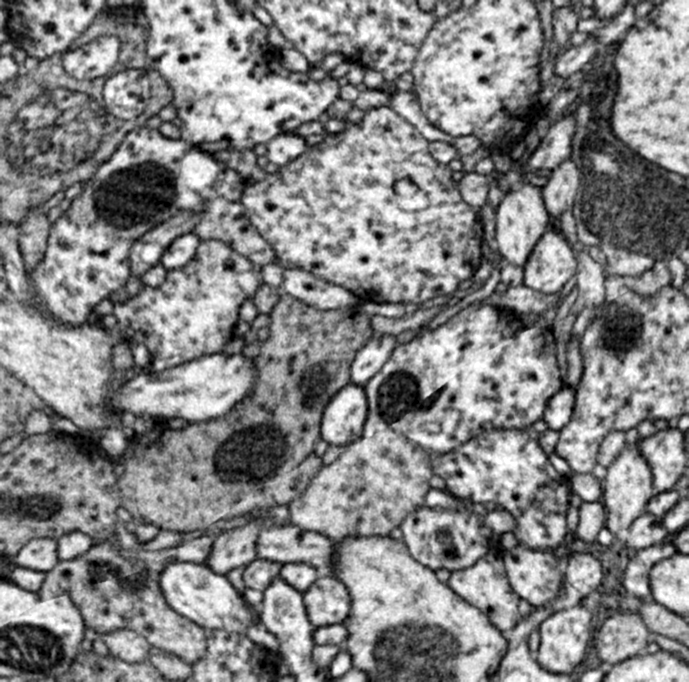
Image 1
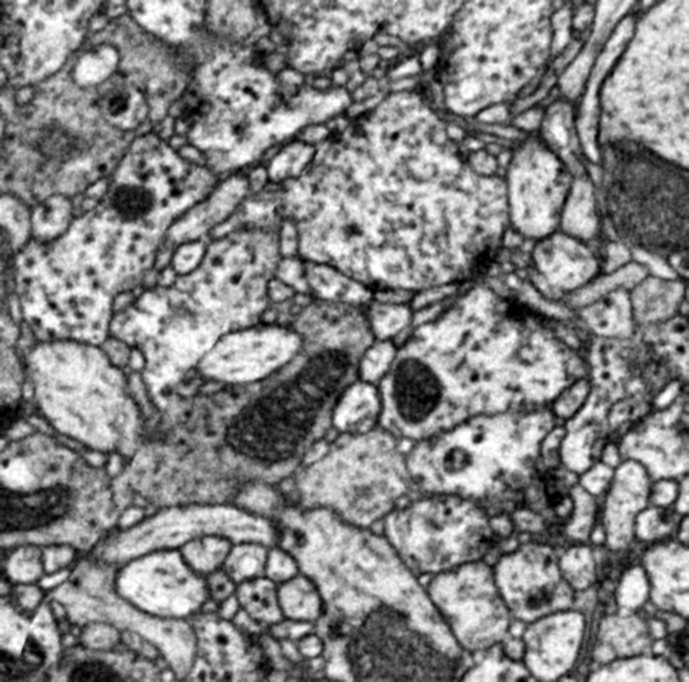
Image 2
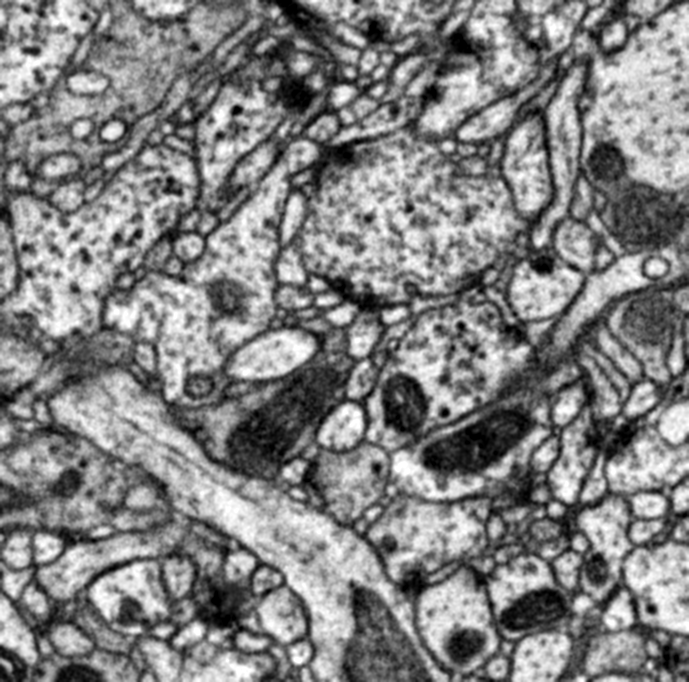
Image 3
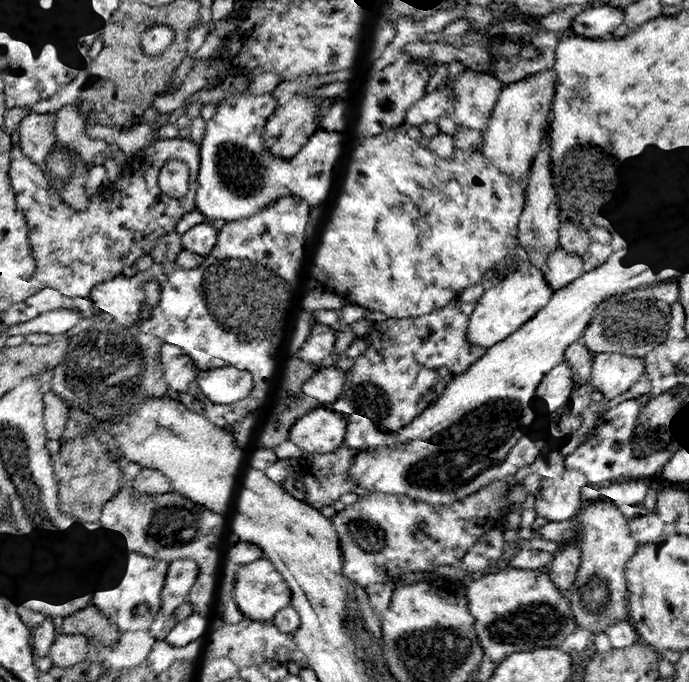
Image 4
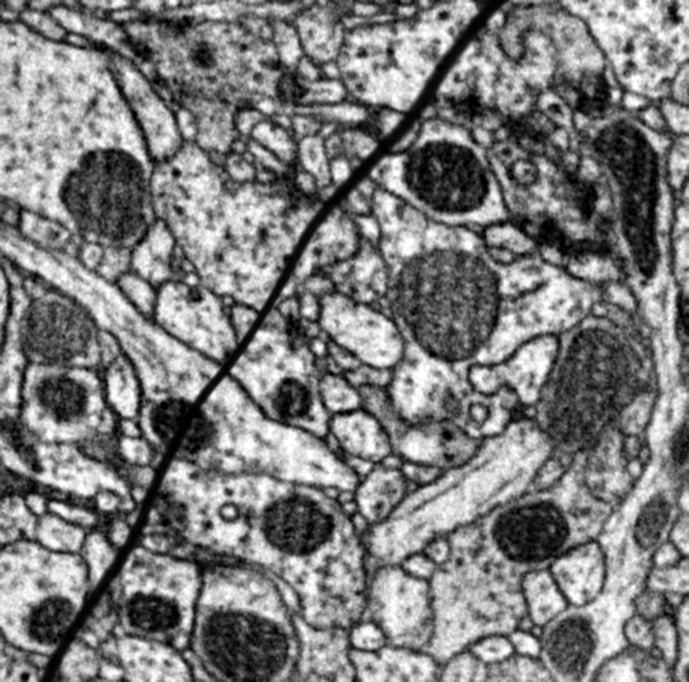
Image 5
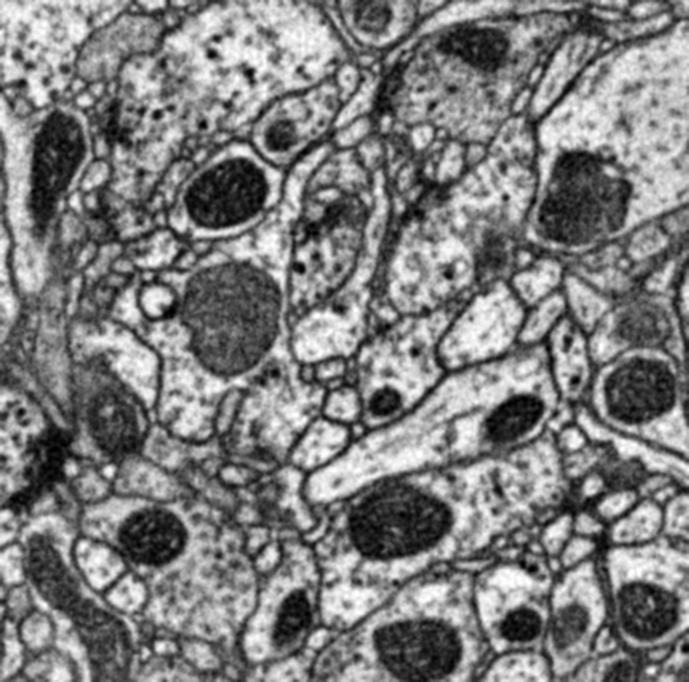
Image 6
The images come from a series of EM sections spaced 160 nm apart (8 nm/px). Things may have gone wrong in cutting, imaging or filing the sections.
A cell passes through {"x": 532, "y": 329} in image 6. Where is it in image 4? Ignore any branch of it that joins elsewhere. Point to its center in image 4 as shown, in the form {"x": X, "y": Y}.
{"x": 562, "y": 268}

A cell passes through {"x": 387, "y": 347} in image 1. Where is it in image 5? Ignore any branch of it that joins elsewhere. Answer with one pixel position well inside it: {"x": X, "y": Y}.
{"x": 338, "y": 395}

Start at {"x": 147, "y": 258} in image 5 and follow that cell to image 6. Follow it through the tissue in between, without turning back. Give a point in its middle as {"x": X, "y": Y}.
{"x": 546, "y": 276}

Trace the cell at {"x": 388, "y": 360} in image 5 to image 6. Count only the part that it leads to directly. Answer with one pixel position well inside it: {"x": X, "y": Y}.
{"x": 337, "y": 329}

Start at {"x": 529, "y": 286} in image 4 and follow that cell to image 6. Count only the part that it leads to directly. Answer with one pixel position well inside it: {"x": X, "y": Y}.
{"x": 488, "y": 326}

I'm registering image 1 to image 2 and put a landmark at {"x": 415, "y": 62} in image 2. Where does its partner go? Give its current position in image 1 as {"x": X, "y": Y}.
{"x": 395, "y": 93}

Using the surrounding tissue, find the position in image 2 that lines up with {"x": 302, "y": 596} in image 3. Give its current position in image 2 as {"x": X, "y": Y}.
{"x": 308, "y": 585}

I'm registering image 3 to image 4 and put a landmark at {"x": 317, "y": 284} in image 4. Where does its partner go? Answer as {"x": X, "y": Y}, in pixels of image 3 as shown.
{"x": 344, "y": 291}

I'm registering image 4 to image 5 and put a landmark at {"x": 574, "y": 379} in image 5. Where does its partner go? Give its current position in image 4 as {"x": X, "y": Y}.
{"x": 128, "y": 383}

